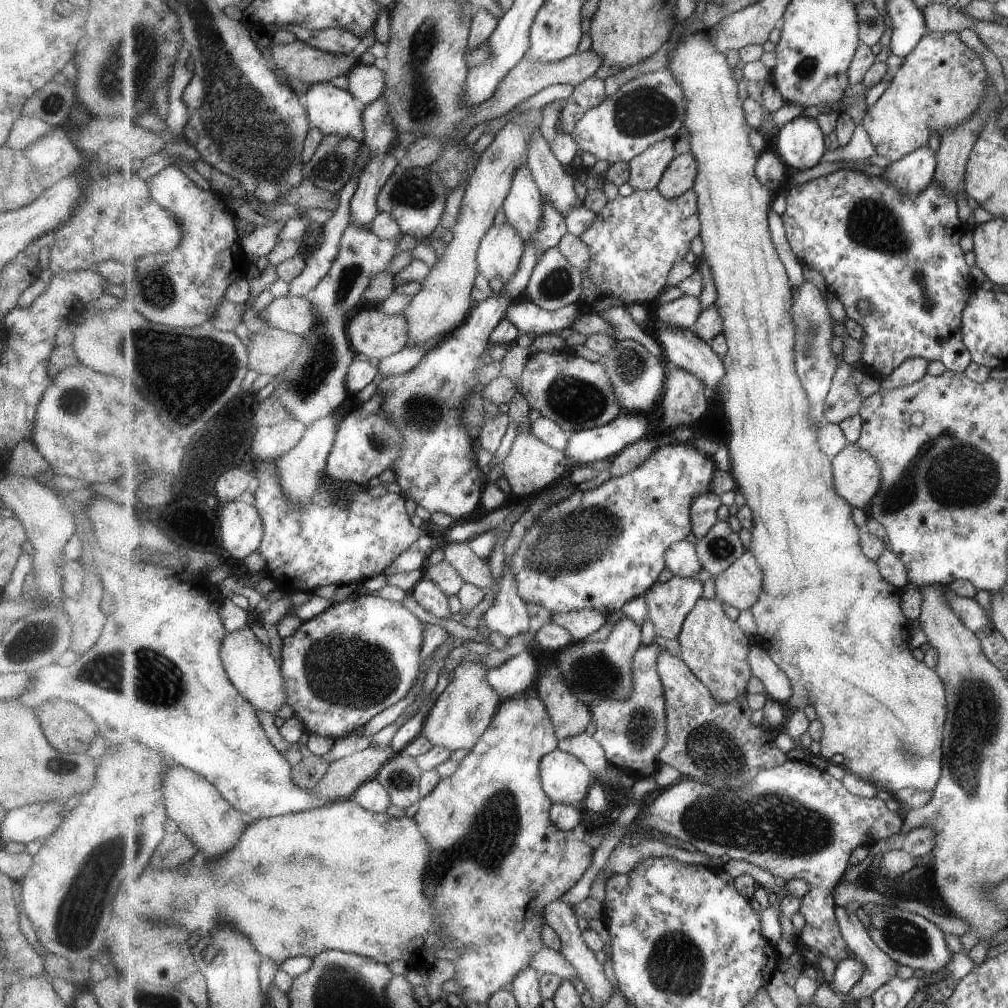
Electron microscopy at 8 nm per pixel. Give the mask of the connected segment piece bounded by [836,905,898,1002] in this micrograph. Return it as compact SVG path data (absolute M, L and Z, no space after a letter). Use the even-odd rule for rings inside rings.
M837 905L836 919L840 925L841 934L851 947L855 956L862 958L866 964L864 978L851 990L854 1002L862 997L870 997L884 984L887 984L897 974L898 962L891 958L873 940L865 924L857 918L845 905Z

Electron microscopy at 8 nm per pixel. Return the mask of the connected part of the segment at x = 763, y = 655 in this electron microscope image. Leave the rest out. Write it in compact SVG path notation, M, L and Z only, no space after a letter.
M751 646L748 661L752 673L765 685L766 693L771 699L787 704L794 695L794 688L789 677L772 659L772 656L762 646Z

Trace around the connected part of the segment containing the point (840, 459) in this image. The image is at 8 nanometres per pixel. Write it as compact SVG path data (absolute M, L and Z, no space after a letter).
M852 443L832 460L832 465L840 495L855 508L869 508L881 488L879 461L859 443Z

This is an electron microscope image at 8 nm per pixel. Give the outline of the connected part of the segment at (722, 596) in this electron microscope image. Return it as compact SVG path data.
M747 550L723 575L715 578L715 598L740 611L750 610L760 599L763 580L764 570L758 559Z

